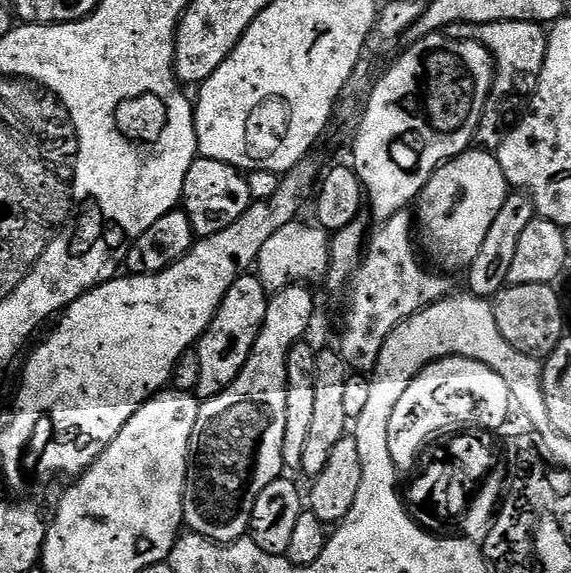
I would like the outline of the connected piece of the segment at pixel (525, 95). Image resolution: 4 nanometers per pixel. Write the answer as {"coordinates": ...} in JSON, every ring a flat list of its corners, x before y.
{"coordinates":[[483,23,453,25,447,33,456,41,478,41,486,51,492,53,495,66,492,96,501,105,509,104,511,112,520,114,532,98,543,71,549,42,546,30,536,23]]}

